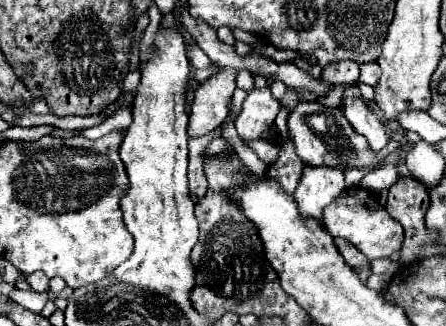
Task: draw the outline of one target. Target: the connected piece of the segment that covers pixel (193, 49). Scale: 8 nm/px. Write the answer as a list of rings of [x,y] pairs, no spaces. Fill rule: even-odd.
[[[187,44],[187,57],[188,54],[192,54],[191,61],[192,65],[196,68],[197,66],[209,66],[210,59],[209,57],[199,48],[196,44]]]

